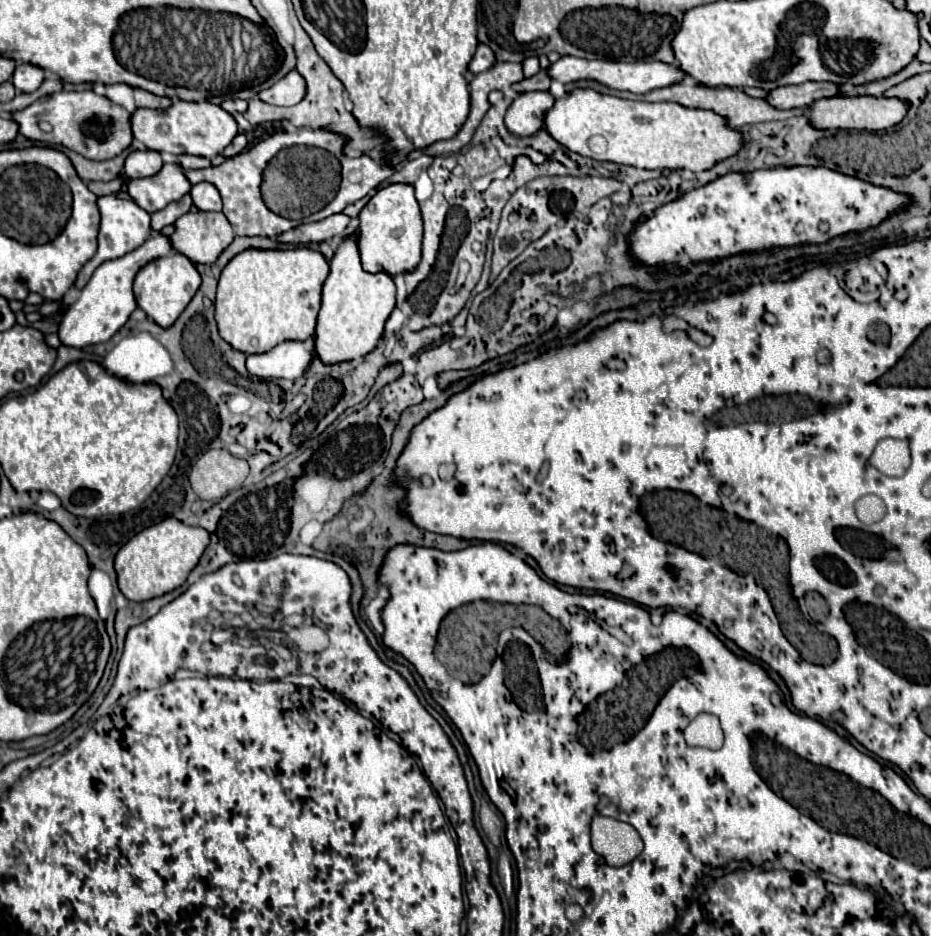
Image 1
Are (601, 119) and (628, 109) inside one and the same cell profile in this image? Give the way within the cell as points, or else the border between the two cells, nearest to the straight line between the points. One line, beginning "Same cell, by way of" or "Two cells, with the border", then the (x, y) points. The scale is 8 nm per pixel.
Same cell, by way of (616, 118)

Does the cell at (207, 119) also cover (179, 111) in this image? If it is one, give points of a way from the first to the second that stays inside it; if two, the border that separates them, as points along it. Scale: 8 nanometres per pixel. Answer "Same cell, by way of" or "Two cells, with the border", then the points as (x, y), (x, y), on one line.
Same cell, by way of (191, 116)

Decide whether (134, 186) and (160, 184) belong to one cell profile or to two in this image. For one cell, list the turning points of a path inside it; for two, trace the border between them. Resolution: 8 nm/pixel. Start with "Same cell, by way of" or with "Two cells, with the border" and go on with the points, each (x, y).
Same cell, by way of (148, 185)

